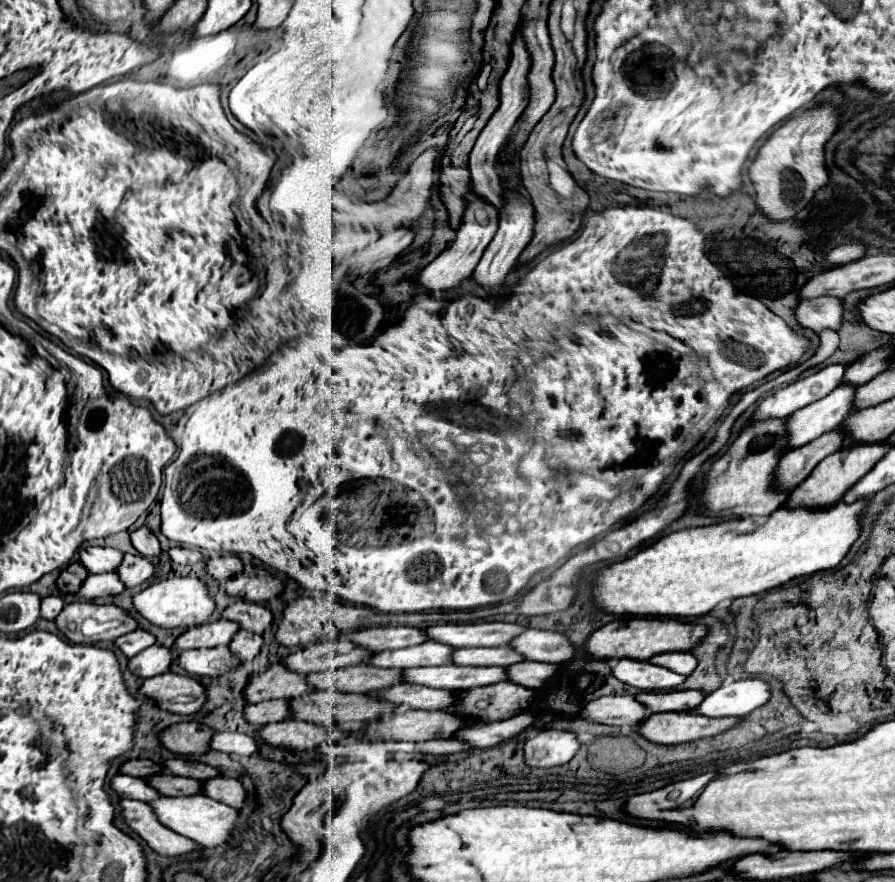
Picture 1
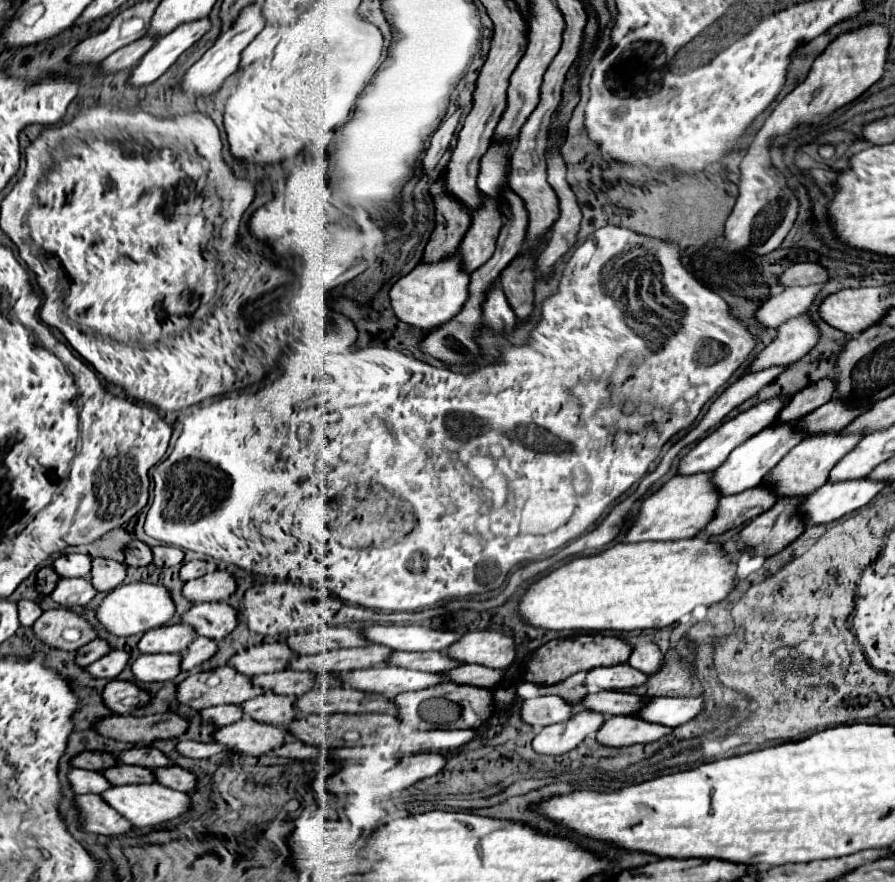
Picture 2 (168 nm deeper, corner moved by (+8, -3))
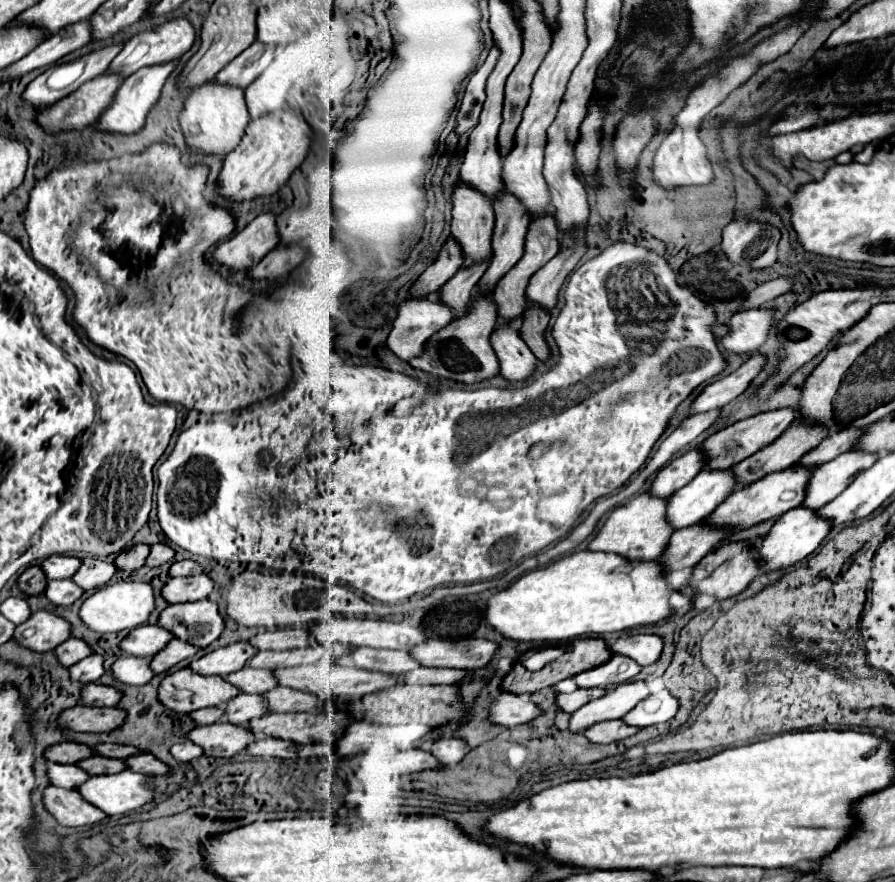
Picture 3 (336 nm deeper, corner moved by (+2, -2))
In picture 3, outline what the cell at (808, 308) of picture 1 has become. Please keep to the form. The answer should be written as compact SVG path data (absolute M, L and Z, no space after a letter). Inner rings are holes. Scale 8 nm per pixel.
M762 353L750 355L750 359L740 369L726 375L724 379L710 383L702 391L702 395L698 395L698 399L694 401L690 413L696 415L696 413L704 413L704 411L722 407L722 405L730 403L732 399L736 399L738 395L742 395L748 389L748 385L762 373L766 361L768 361L768 357Z

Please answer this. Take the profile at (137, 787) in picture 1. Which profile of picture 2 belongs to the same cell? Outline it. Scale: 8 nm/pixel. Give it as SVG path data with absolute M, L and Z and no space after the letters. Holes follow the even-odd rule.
M70 768L66 778L68 778L68 782L76 794L88 794L88 792L100 794L106 788L110 788L110 782L106 778L102 778L100 772L92 772L92 770Z

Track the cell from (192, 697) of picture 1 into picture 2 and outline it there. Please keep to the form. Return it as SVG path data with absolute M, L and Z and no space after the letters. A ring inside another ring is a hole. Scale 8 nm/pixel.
M110 680L102 690L102 700L106 702L106 708L110 708L114 714L126 716L134 708L144 706L150 700L150 696L132 682Z

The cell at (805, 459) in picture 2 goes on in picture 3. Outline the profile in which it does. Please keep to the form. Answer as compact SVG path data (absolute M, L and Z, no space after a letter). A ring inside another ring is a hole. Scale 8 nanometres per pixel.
M792 465L782 471L768 473L766 477L754 481L752 485L746 485L746 487L738 489L736 493L732 493L732 497L728 497L728 501L724 501L724 505L716 507L716 511L710 517L706 517L706 521L716 523L716 525L720 525L720 523L734 525L738 531L738 529L746 529L746 527L754 525L754 523L760 523L764 519L776 519L782 513L786 513L788 509L800 507L804 503L806 487L812 477L812 471L814 471L814 467Z

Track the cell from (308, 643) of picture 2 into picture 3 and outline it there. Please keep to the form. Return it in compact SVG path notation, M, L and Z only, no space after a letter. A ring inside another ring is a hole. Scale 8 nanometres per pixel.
M278 629L278 631L266 631L250 639L252 645L258 649L272 649L272 651L284 651L284 649L300 649L316 645L316 639L310 635L308 629Z

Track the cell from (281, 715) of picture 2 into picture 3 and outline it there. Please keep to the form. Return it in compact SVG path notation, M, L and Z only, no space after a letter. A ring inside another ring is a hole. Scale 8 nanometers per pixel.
M248 693L234 697L224 707L226 707L224 721L234 723L234 725L248 725L256 717L262 717L268 713L268 703L264 701L264 697L262 695L248 695Z

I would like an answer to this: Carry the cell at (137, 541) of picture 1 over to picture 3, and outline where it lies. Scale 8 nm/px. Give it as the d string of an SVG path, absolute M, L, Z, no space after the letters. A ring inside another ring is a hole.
M132 545L130 549L124 549L116 557L114 565L122 571L136 571L136 569L144 567L148 553L150 553L150 545Z

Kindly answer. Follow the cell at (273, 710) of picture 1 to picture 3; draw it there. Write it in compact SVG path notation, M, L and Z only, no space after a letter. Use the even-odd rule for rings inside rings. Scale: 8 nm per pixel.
M208 707L208 709L198 709L196 713L190 713L190 717L198 725L212 725L212 723L220 721L222 715L224 715L224 707Z

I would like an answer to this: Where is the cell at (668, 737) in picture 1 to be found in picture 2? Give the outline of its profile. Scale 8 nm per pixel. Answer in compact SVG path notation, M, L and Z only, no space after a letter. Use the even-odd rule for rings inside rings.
M610 716L602 728L596 732L596 740L602 746L632 746L654 742L672 730L660 724L650 724L640 718L630 716Z

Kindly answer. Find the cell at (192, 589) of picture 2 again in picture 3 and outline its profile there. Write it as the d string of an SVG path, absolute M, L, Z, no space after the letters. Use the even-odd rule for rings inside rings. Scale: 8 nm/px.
M192 575L192 577L178 577L170 579L164 589L162 597L168 603L188 603L208 598L216 589L216 583L206 575Z

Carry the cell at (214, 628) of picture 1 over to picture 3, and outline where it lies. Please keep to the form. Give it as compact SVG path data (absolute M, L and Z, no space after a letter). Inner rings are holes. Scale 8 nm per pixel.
M142 625L136 631L130 631L130 635L120 643L120 647L128 655L154 657L172 639L174 639L174 635L168 629L162 629L158 625Z

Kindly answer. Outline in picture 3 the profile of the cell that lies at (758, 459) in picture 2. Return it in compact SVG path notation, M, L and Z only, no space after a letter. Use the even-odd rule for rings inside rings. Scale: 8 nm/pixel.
M732 467L704 469L686 487L668 499L668 521L676 529L708 517L726 497L740 487Z

